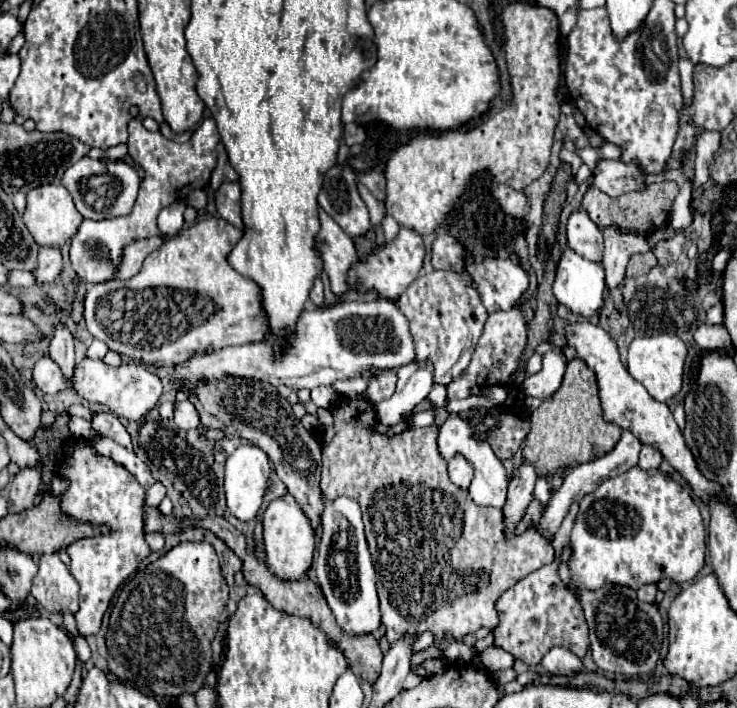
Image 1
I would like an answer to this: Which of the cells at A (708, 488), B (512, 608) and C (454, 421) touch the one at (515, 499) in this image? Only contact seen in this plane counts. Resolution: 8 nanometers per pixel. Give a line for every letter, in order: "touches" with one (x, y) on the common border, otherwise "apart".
A: apart
B: apart
C: touches (506, 494)

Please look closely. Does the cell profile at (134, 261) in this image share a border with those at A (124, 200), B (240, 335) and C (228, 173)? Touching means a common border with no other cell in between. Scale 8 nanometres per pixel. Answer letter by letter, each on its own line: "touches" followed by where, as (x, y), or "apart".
A: apart
B: touches (143, 262)
C: apart

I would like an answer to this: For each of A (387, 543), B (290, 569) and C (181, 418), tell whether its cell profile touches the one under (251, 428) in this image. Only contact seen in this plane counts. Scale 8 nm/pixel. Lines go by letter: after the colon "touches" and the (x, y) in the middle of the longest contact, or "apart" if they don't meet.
A: touches (320, 486)
B: touches (303, 510)
C: touches (196, 410)

